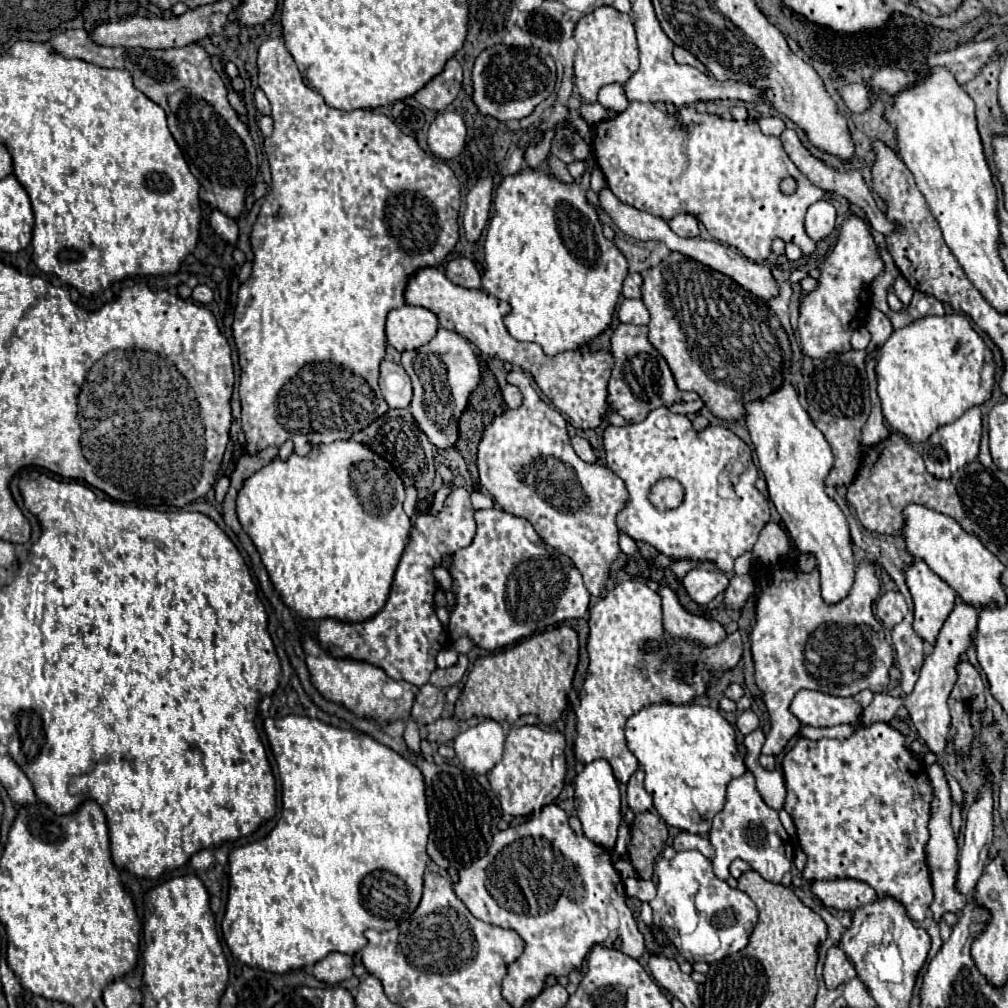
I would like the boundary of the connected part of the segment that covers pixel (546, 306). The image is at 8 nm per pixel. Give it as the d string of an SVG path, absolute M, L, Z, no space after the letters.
M525 167L515 175L503 175L493 197L495 215L485 237L487 269L483 273L483 289L511 305L511 313L505 317L509 335L517 341L539 343L547 355L577 349L605 331L613 319L621 283L627 275L627 259L603 235L597 211L587 201L587 191L587 181L563 183L547 167Z

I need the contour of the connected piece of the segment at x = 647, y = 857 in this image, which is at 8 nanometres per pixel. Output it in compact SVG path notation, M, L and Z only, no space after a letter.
M651 811L635 815L631 825L631 843L627 847L631 865L641 879L653 879L653 861L663 851L667 841L667 825L659 815Z

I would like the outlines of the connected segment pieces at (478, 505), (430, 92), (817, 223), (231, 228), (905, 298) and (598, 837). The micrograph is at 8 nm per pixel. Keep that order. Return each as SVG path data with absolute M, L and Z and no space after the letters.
M479 491L472 492L470 498L475 510L490 509L494 507L494 501L488 496L483 495Z
M449 59L445 69L439 75L435 75L423 89L419 89L413 95L413 99L425 105L427 109L441 111L453 103L453 99L461 91L461 83L463 83L461 65L457 59Z
M817 201L807 209L805 231L811 239L819 241L835 229L835 207L829 201Z
M213 211L211 213L211 219L209 219L209 223L211 223L211 227L215 229L215 233L217 235L221 235L225 241L229 241L229 243L235 243L235 239L237 239L237 223L233 221L233 219L229 219L227 215L223 215L221 211Z
M899 275L899 277L895 279L895 283L893 283L893 291L895 291L895 295L907 305L913 297L913 289L909 287L909 283L905 281L903 275Z
M597 759L577 775L575 779L575 809L577 817L583 825L583 833L589 841L601 845L607 851L615 849L617 839L617 827L621 823L621 791L617 785L617 779L613 777L611 765L607 761Z

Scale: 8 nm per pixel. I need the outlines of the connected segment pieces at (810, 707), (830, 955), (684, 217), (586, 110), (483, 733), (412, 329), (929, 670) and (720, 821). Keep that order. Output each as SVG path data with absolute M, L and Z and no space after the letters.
M803 689L793 697L789 711L803 725L833 727L833 725L857 721L859 713L871 701L873 701L871 691L861 691L855 697L835 697L821 691Z
M833 945L833 947L827 951L825 971L823 971L823 979L825 979L827 989L835 989L835 987L839 987L841 983L851 981L853 977L857 977L855 967L853 967L851 961L847 959L847 955L845 955L837 945Z
M679 213L675 215L671 221L667 221L667 225L671 227L673 233L677 233L679 237L697 237L699 235L699 227L697 227L697 219L689 213Z
M581 103L579 111L581 111L581 115L583 115L585 121L593 121L593 123L599 123L605 117L605 109L599 103L593 103L593 105Z
M483 719L479 725L469 727L467 731L455 737L455 753L465 769L475 773L487 773L503 755L505 735L497 721Z
M403 305L387 315L387 343L399 353L419 349L437 333L437 317L429 309Z
M957 599L951 615L947 617L947 621L937 637L933 653L925 657L925 663L923 663L923 669L921 669L919 681L915 683L913 693L903 699L903 705L907 707L911 721L919 731L919 737L927 743L927 747L933 753L943 753L943 749L947 745L947 737L951 731L951 713L949 713L947 701L949 701L951 689L957 681L957 665L963 661L963 655L971 647L973 635L977 631L977 619L979 619L977 613L979 611L975 605L969 605L961 599Z
M749 771L727 785L727 803L715 817L715 875L727 881L729 865L735 859L747 861L753 871L771 883L779 883L793 863L789 835L785 833L777 811L767 807L761 799L759 791L755 789L755 779Z

